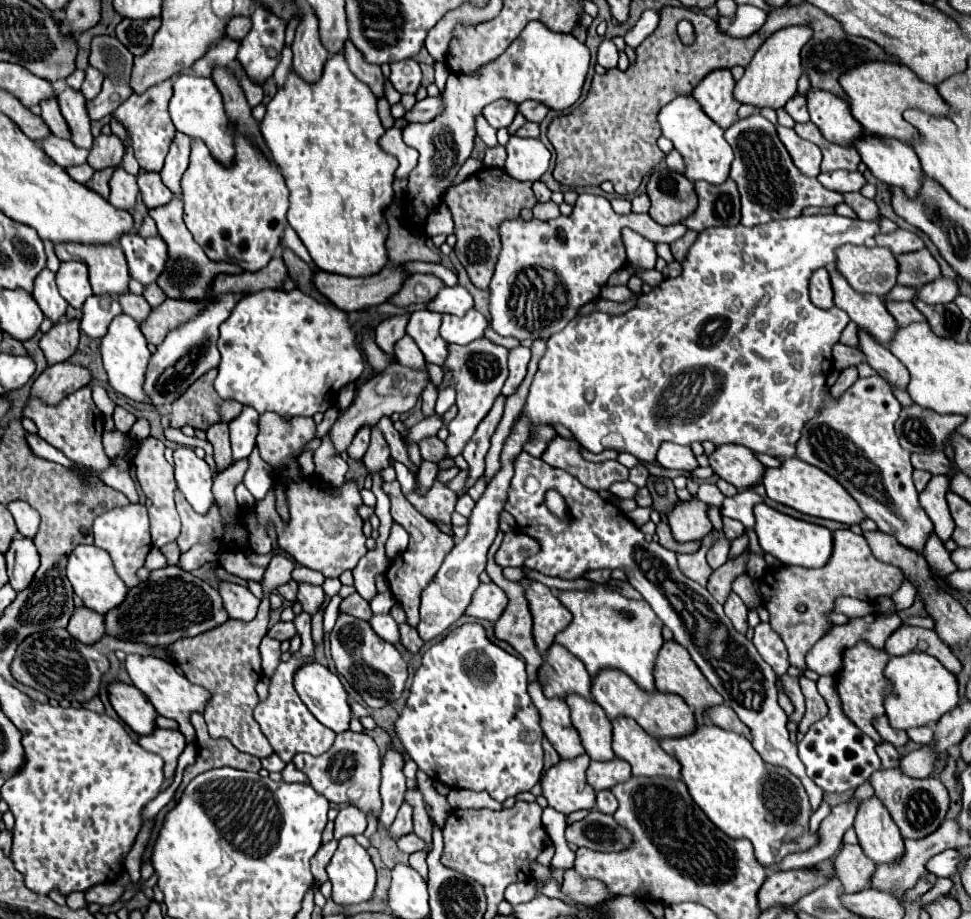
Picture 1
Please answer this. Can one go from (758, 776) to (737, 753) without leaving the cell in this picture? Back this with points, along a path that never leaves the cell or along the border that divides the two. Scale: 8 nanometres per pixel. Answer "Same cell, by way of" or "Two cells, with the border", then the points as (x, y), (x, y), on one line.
Same cell, by way of (750, 764)

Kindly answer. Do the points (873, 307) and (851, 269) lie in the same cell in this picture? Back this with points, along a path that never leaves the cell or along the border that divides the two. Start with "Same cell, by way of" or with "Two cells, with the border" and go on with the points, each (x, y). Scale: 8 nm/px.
Two cells, with the border (833, 267), (838, 269), (838, 272), (846, 278), (848, 284), (856, 289), (856, 292), (875, 294), (883, 298)

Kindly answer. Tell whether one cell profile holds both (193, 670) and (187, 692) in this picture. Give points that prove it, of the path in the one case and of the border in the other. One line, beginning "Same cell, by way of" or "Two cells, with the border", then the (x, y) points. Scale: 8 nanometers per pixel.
Two cells, with the border (183, 675), (190, 682), (203, 686), (211, 692), (211, 700), (208, 702), (203, 714)

